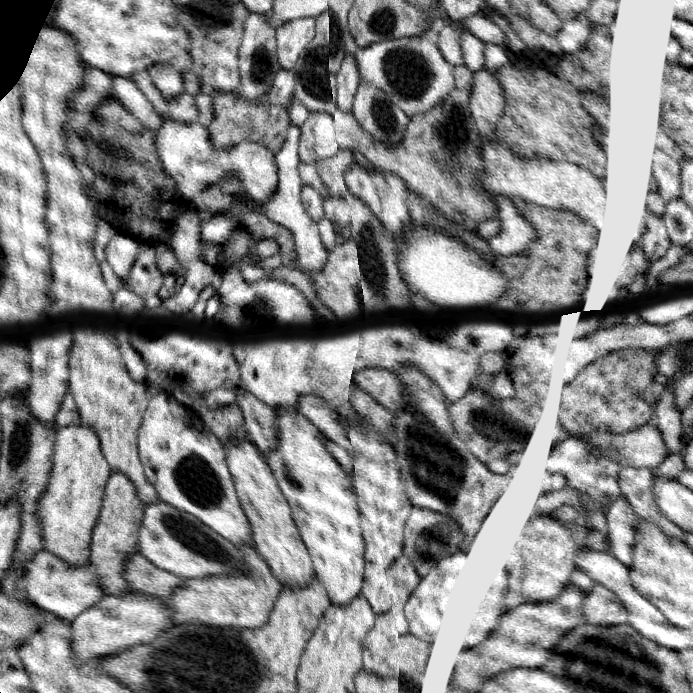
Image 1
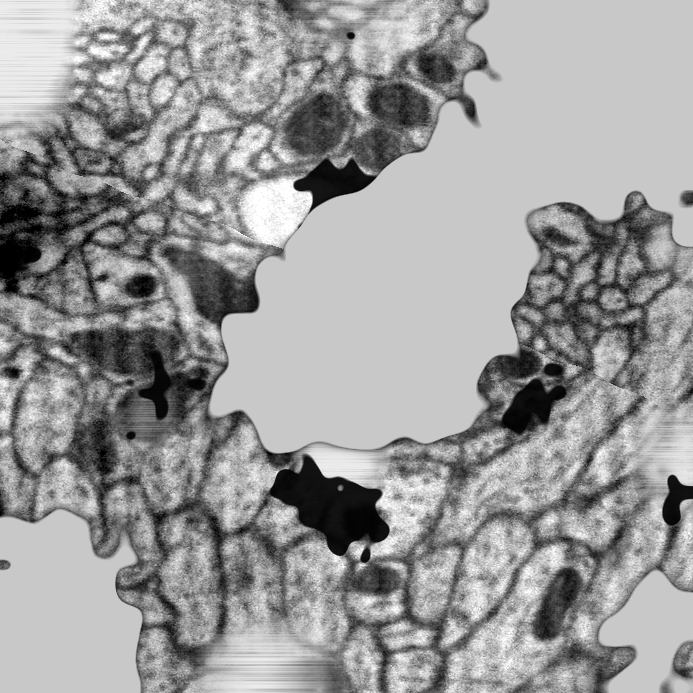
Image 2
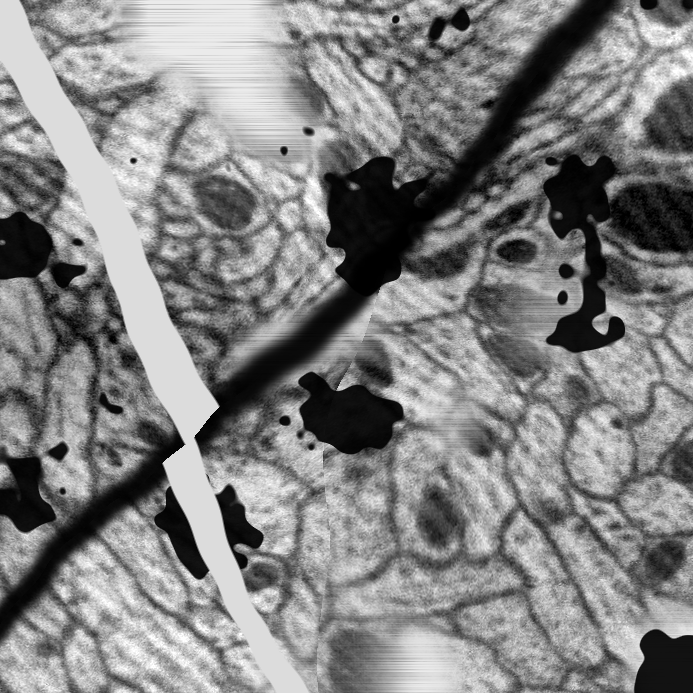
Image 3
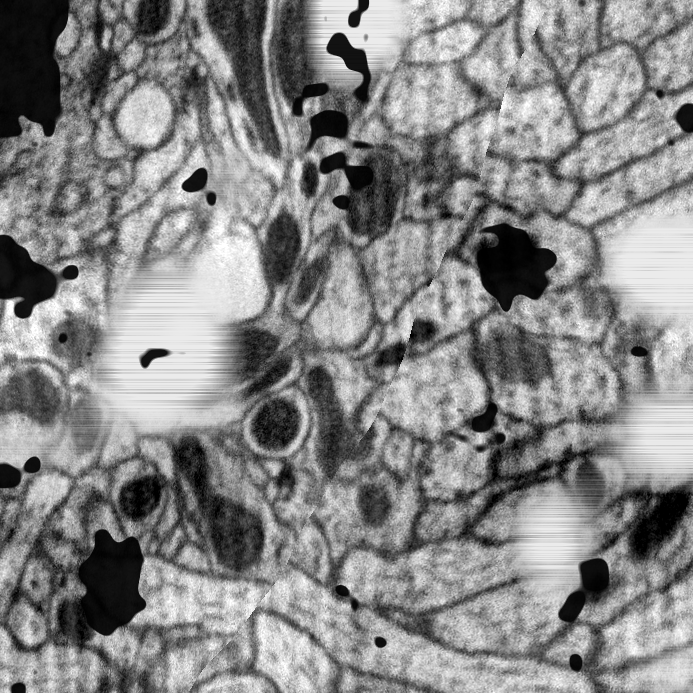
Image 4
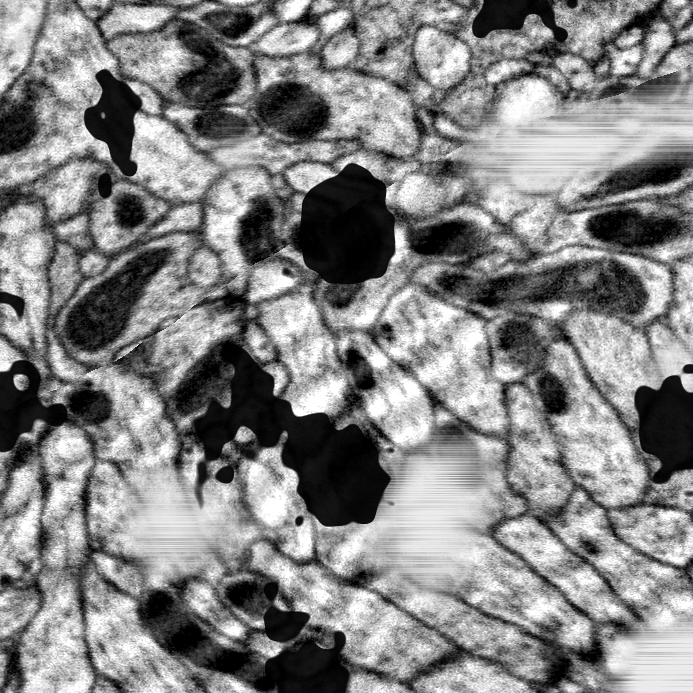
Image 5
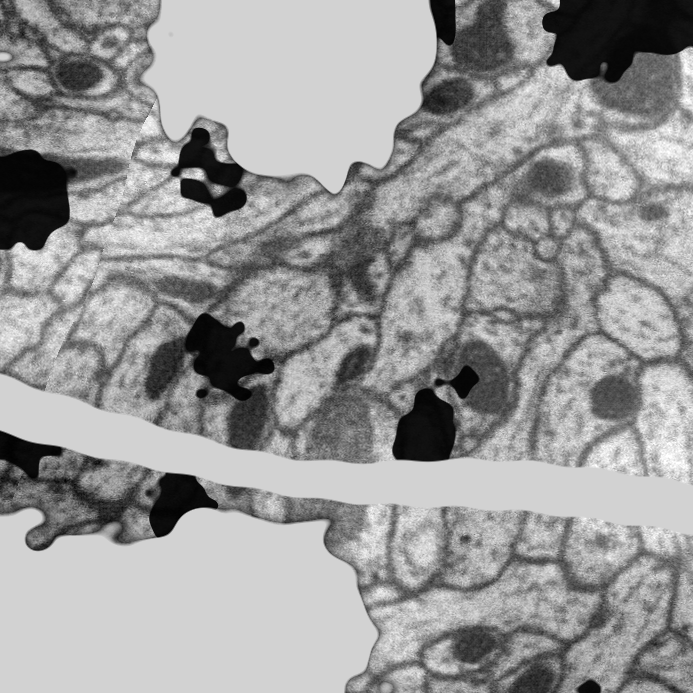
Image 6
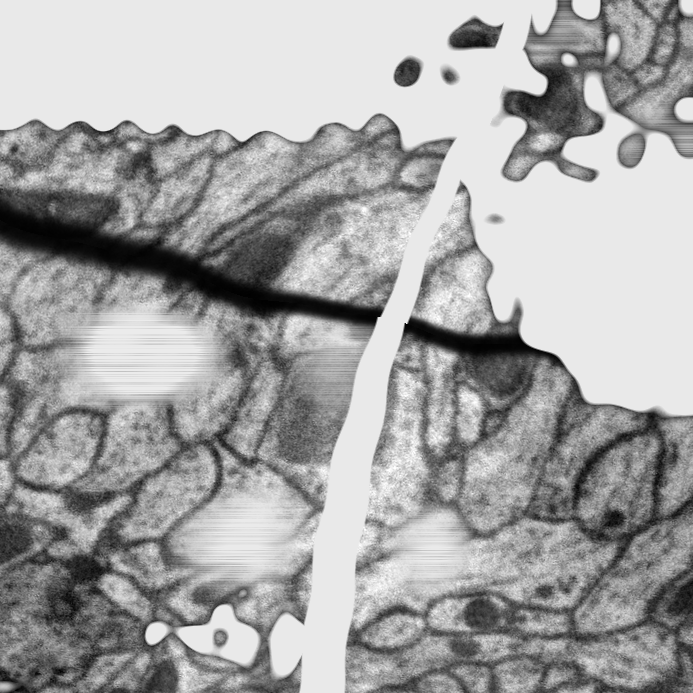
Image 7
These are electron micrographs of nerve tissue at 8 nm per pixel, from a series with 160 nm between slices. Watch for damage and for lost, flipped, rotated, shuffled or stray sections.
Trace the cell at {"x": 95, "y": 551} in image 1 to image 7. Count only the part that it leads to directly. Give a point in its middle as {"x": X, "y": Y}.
{"x": 499, "y": 479}

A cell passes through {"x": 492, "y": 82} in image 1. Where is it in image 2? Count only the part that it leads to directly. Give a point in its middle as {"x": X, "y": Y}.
{"x": 297, "y": 76}

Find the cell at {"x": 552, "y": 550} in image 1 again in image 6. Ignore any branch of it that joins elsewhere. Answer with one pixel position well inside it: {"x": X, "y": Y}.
{"x": 112, "y": 313}

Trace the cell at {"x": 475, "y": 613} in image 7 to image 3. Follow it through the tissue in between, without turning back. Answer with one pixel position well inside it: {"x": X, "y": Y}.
{"x": 261, "y": 587}

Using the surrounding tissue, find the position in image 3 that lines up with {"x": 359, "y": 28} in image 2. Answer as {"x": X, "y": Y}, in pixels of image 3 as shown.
{"x": 379, "y": 83}

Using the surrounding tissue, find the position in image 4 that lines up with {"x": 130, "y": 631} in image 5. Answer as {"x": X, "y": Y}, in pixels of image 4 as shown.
{"x": 611, "y": 635}

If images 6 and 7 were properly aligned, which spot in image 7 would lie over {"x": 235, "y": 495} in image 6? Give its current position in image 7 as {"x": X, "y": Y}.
{"x": 213, "y": 416}

